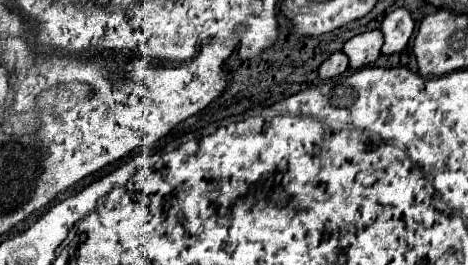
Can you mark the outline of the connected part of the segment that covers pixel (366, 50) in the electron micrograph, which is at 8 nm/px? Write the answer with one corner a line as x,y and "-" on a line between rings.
372,30
372,32
364,32
364,34
358,34
352,40
348,40
344,44
342,52
348,56
350,68
358,70
358,68
368,66
368,64
378,60
382,42
384,42
382,32
380,30

